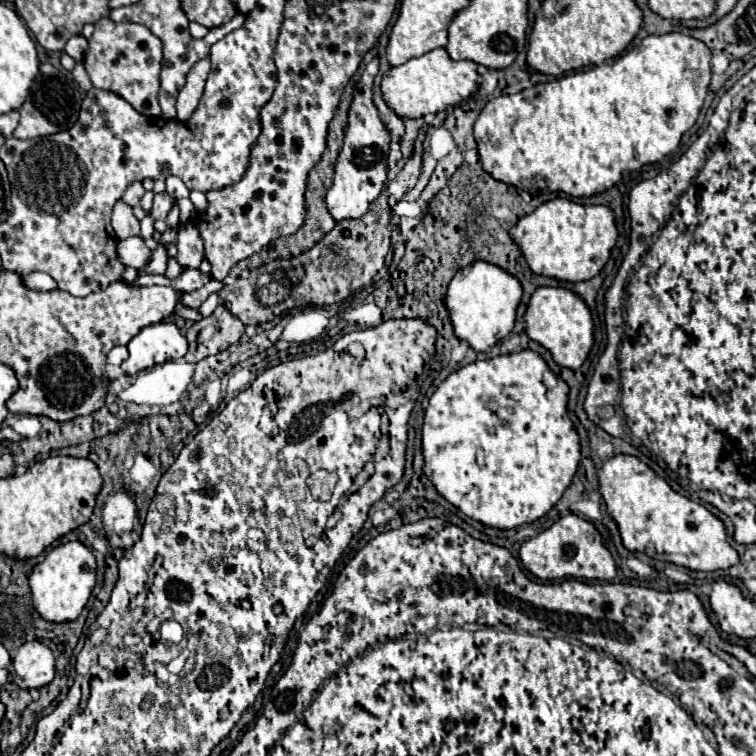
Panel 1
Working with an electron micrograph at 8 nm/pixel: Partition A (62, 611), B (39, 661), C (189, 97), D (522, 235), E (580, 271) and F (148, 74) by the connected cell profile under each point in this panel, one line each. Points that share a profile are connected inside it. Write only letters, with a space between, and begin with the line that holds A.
A
B
C
D E
F

